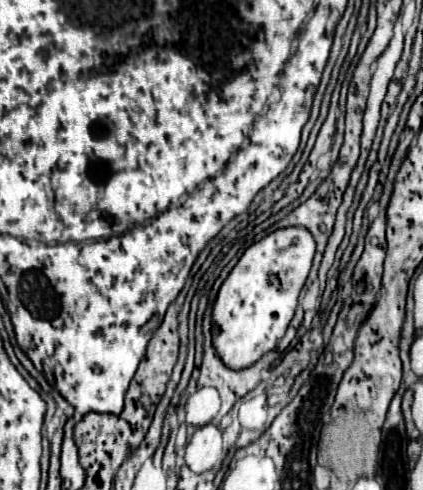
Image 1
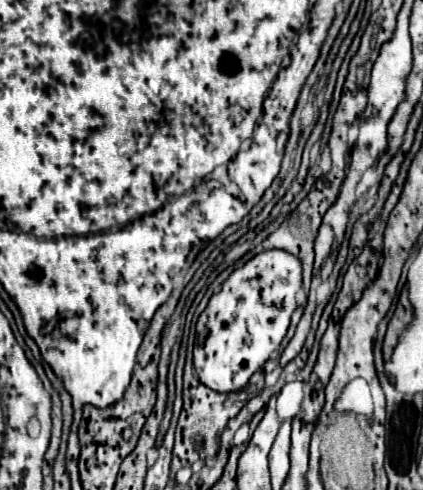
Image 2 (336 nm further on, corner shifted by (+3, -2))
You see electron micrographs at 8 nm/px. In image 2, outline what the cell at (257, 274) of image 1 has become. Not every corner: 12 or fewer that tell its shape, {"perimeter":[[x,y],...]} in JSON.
{"perimeter":[[256,254],[196,328],[194,372],[242,390],[278,350],[302,264]]}

